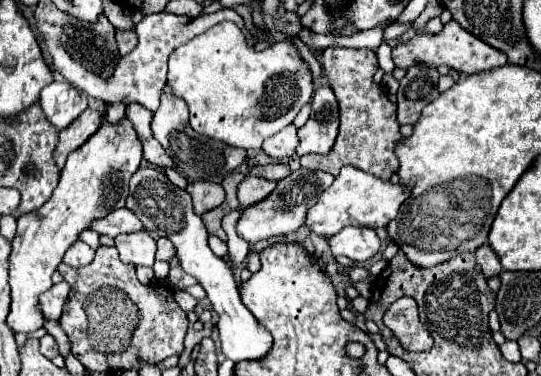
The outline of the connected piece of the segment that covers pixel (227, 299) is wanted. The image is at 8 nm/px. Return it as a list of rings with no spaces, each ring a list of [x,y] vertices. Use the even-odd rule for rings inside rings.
[[[154,166],[138,168],[130,180],[130,194],[126,198],[126,208],[134,210],[142,220],[144,228],[154,236],[166,236],[178,252],[178,262],[184,272],[194,276],[198,284],[206,290],[213,312],[218,314],[218,332],[220,332],[220,348],[226,358],[238,360],[260,360],[272,348],[272,338],[268,332],[252,318],[252,314],[242,303],[233,270],[218,258],[208,246],[208,230],[202,218],[194,212],[194,204],[186,190],[174,186],[166,172]]]

